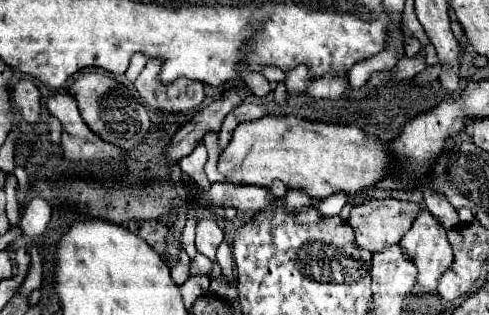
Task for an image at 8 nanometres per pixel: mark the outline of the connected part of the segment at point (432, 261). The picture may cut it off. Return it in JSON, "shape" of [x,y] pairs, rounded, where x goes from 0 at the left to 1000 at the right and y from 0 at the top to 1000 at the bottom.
{"shape":[[[863,667],[843,705],[843,724],[822,749],[814,781],[822,781],[830,819],[855,851],[855,902],[871,921],[892,921],[900,870],[908,870],[928,832],[912,730],[871,667]]]}

